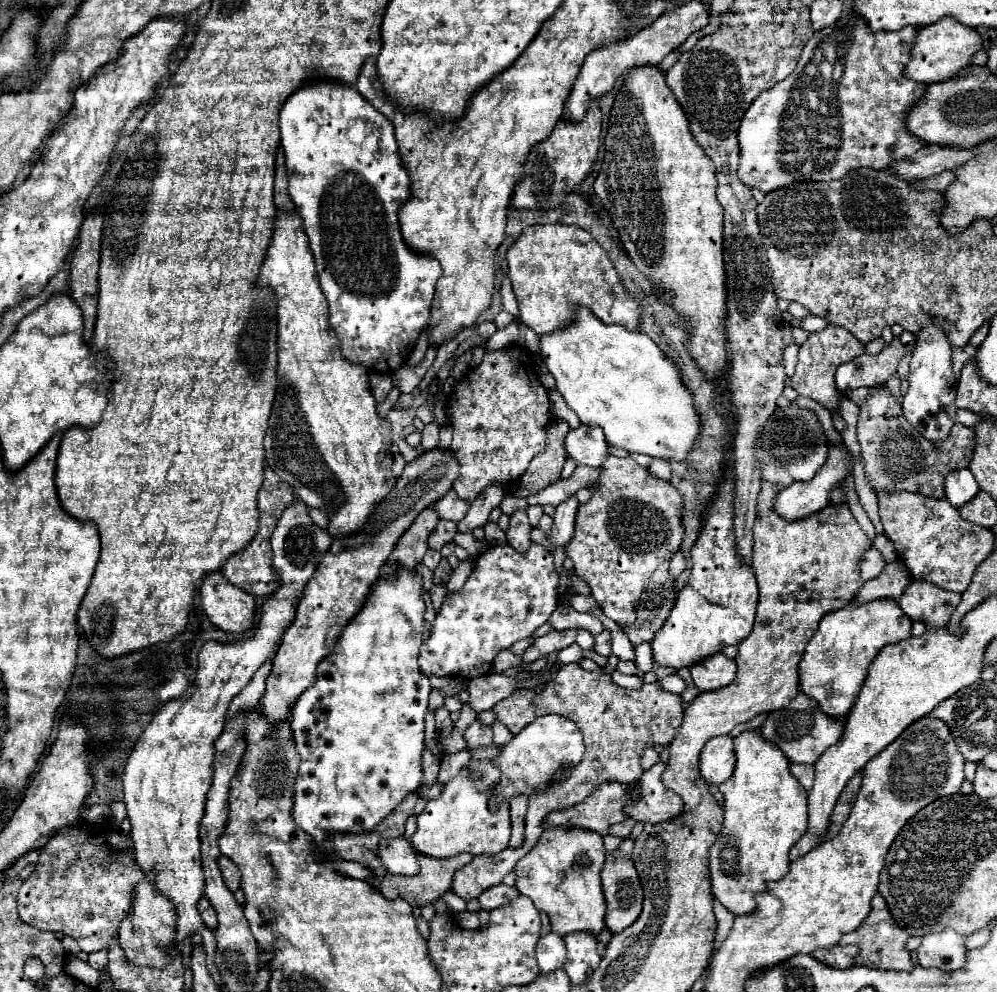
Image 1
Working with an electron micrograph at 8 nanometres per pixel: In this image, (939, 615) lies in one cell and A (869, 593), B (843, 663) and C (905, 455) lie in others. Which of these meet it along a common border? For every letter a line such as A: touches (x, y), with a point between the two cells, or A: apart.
A: touches (904, 590)
B: touches (904, 612)
C: apart

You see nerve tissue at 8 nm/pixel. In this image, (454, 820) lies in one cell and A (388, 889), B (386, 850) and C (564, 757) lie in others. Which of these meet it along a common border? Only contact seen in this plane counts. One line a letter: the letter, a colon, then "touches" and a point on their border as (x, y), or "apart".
A: touches (445, 858)
B: touches (412, 847)
C: touches (498, 781)

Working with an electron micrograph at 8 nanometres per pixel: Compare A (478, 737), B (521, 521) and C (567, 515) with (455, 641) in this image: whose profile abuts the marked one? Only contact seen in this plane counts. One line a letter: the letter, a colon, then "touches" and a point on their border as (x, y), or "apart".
A: apart
B: touches (517, 550)
C: touches (543, 547)

